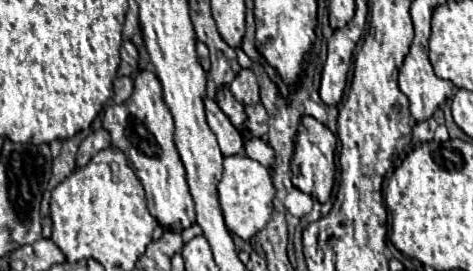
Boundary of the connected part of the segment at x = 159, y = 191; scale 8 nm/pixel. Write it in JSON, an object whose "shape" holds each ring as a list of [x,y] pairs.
{"shape":[[[141,69],[133,75],[135,91],[121,105],[109,105],[103,111],[103,127],[111,135],[111,143],[121,149],[139,177],[151,215],[161,225],[171,225],[177,231],[195,223],[195,209],[185,181],[185,169],[173,143],[173,117],[163,101],[163,87],[157,75],[149,69]]]}

